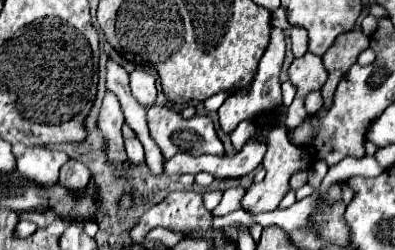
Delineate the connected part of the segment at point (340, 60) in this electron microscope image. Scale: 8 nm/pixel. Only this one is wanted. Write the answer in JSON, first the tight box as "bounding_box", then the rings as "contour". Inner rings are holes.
{"bounding_box":[320,29,369,107],"contour":[[[352,29],[352,31],[346,31],[346,33],[338,35],[336,41],[334,41],[334,45],[324,53],[322,61],[324,61],[324,67],[330,73],[326,85],[320,89],[322,95],[324,95],[324,99],[328,99],[328,101],[324,101],[324,107],[332,105],[334,91],[336,91],[340,79],[356,63],[358,53],[369,47],[369,43],[369,37],[366,37],[360,29]]]}

